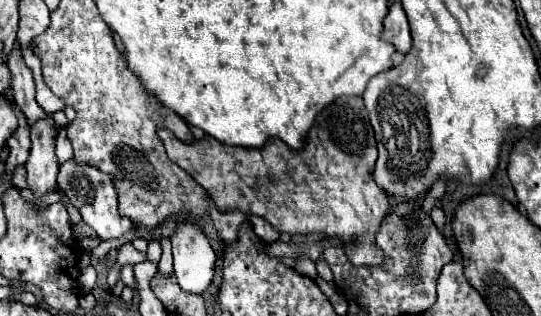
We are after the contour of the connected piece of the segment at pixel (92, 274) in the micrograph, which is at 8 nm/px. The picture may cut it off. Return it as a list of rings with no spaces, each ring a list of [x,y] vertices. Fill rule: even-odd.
[[[92,265],[81,268],[81,276],[79,278],[79,287],[81,292],[91,292],[97,280],[97,273]]]

